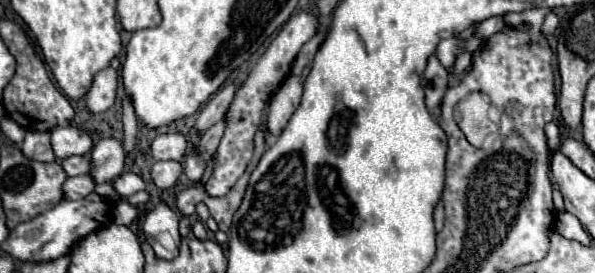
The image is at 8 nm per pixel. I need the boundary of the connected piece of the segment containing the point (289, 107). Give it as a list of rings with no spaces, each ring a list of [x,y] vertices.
[[[296,75],[286,77],[286,81],[282,83],[282,87],[274,93],[272,101],[270,101],[270,109],[268,109],[268,131],[272,135],[280,135],[282,129],[286,127],[288,119],[292,117],[294,109],[300,105],[300,97],[302,97],[302,81]]]

